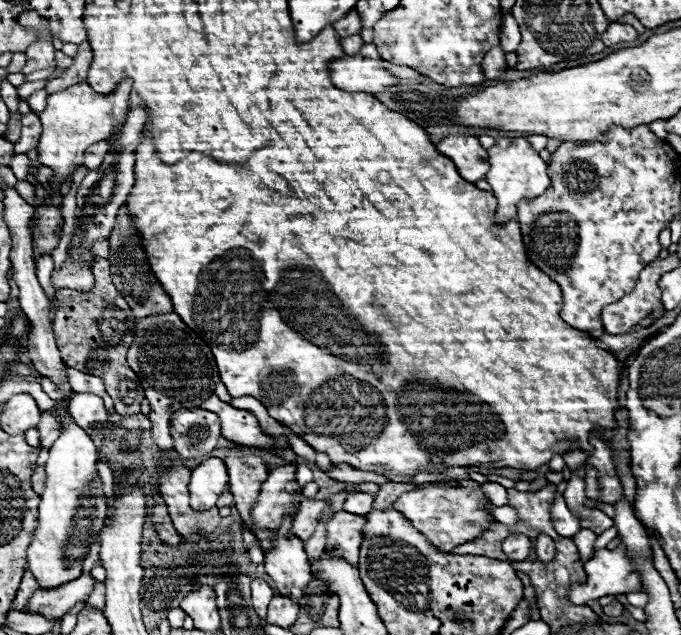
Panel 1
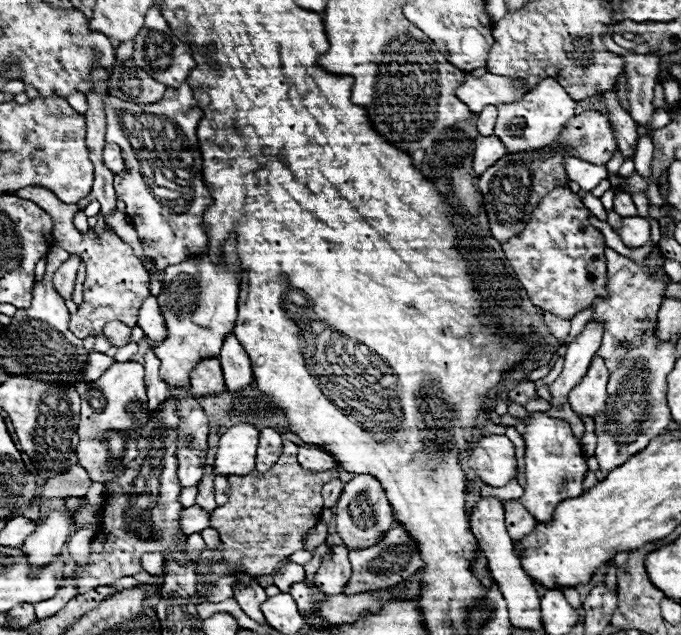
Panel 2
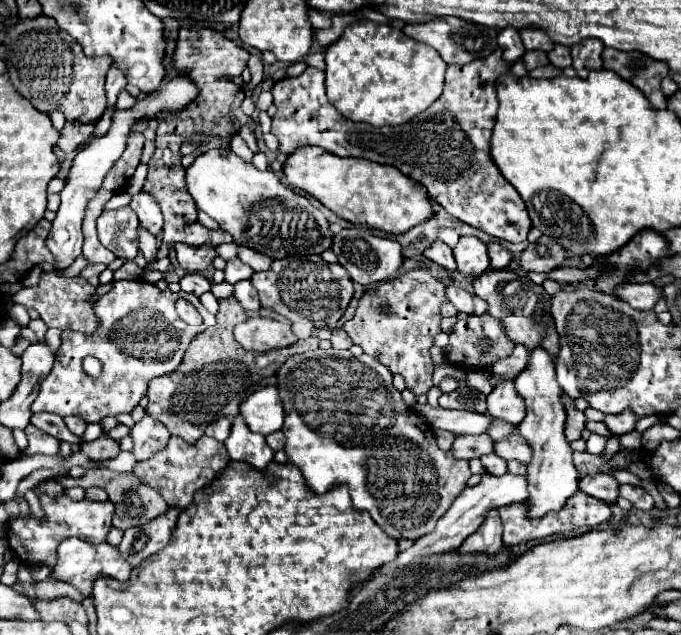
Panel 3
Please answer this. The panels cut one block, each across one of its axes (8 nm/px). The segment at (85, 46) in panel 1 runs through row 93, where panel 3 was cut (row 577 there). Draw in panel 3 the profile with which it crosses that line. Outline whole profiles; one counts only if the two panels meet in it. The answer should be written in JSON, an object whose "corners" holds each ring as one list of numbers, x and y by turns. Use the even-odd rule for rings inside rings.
{"corners":[[50,574,46,580,42,580,42,582,36,584,36,598,52,600,52,598,60,598,60,596,68,596,68,598,72,598,72,600,76,600,76,602,82,602,82,600,84,600,82,592,78,592,78,590,76,590,72,584,68,584,68,582,54,578,52,574]]}

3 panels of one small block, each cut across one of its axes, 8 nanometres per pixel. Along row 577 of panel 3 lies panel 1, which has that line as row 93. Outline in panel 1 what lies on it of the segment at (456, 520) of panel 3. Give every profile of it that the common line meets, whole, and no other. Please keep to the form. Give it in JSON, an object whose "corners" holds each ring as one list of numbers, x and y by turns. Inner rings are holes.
{"corners":[[364,44,356,56,344,56,330,66,332,82,346,92,386,92,398,84,398,76,382,68,384,60,380,58,374,44]]}

